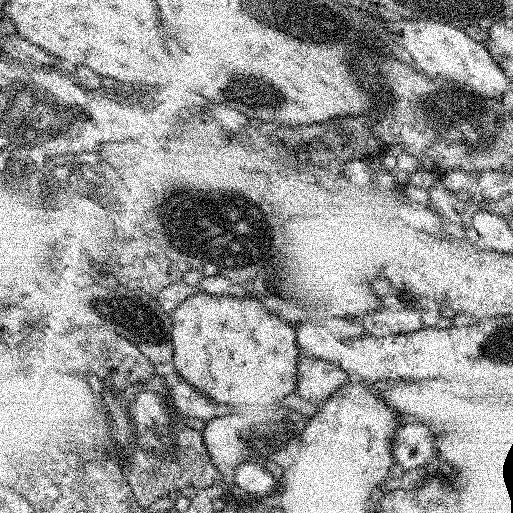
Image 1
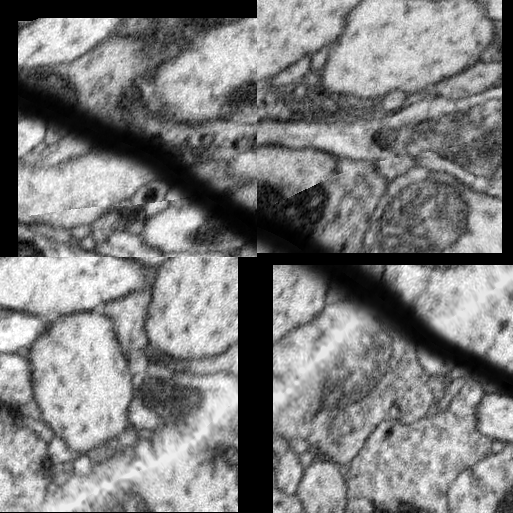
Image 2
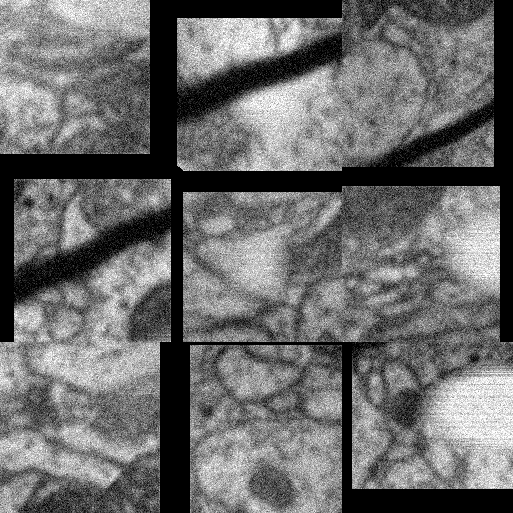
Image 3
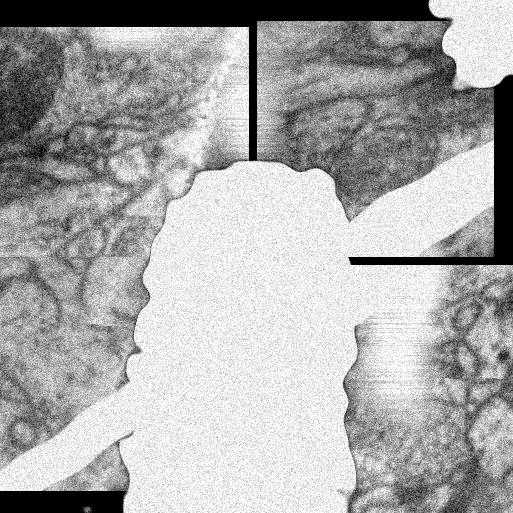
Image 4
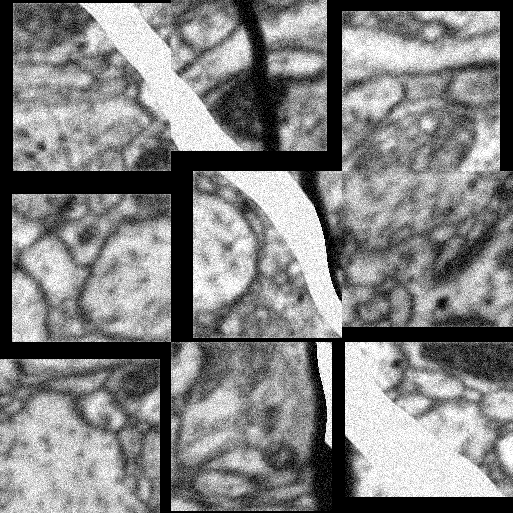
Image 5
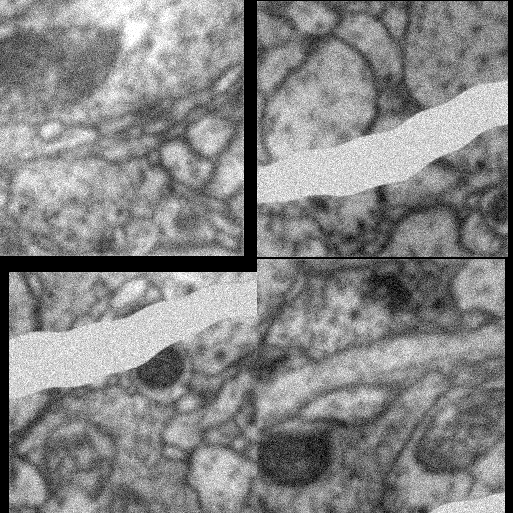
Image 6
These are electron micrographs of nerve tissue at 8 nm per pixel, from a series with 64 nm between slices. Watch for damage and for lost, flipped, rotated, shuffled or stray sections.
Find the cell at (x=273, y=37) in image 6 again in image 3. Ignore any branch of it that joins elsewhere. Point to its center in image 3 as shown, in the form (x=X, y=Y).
(x=219, y=255)

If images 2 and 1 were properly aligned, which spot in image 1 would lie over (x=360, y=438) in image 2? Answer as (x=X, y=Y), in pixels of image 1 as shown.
(x=134, y=486)

